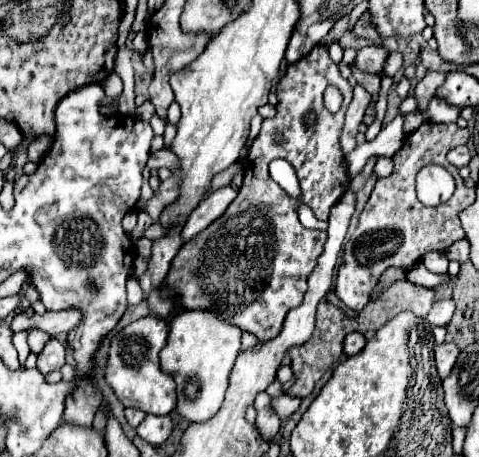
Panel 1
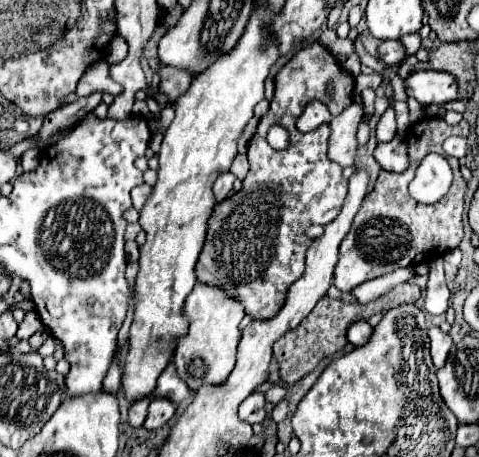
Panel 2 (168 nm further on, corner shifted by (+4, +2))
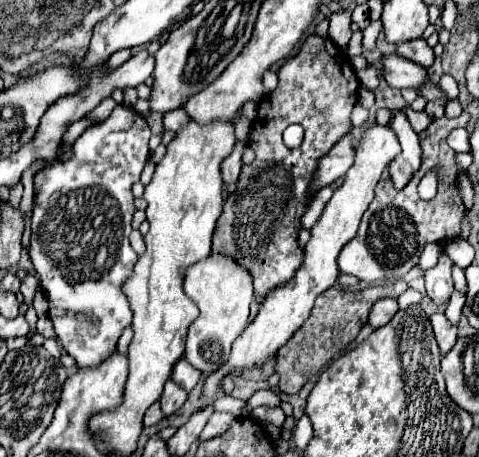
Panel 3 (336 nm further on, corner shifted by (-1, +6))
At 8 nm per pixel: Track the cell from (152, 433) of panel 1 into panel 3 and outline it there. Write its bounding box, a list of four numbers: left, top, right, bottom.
[160,381,188,417]

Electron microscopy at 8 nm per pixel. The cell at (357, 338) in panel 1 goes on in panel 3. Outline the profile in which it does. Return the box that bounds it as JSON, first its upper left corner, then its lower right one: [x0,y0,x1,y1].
[368,299,398,327]

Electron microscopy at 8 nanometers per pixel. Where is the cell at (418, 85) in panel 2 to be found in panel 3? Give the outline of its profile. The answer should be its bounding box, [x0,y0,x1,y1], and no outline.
[382,53,428,89]

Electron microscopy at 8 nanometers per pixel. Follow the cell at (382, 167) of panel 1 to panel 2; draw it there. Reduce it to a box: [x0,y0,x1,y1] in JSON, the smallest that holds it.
[373,135,409,173]

